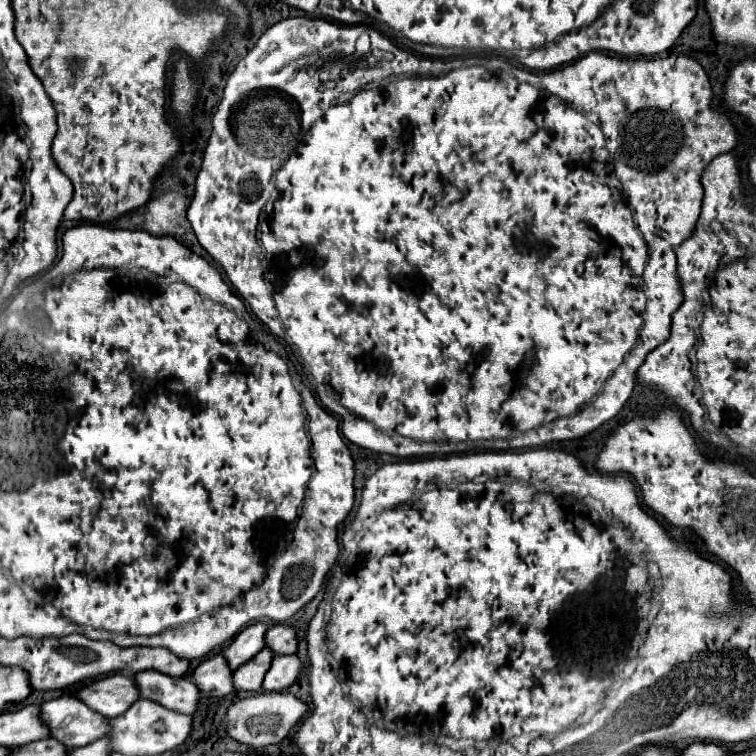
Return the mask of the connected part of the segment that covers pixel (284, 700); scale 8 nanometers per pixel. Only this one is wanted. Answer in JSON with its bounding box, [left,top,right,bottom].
[224,691,310,747]

